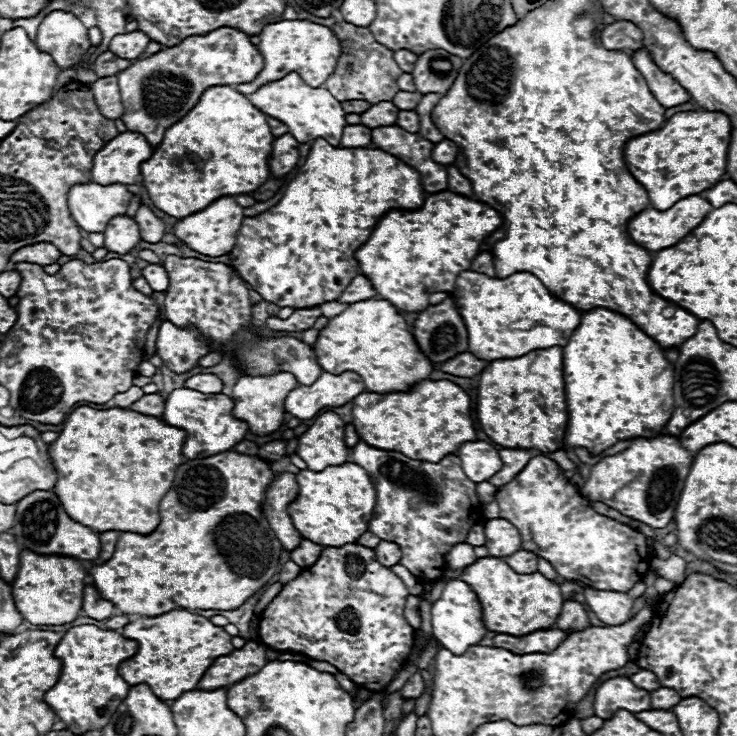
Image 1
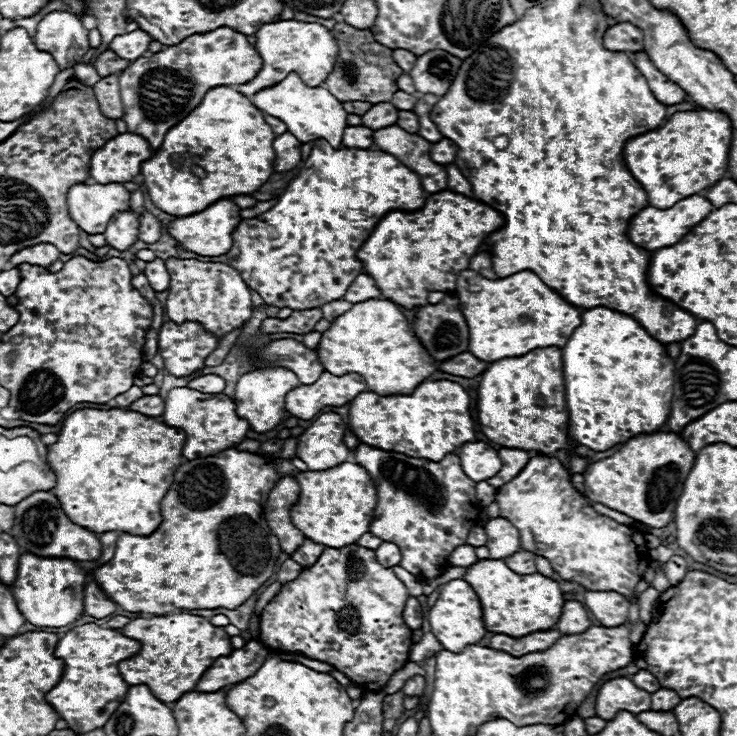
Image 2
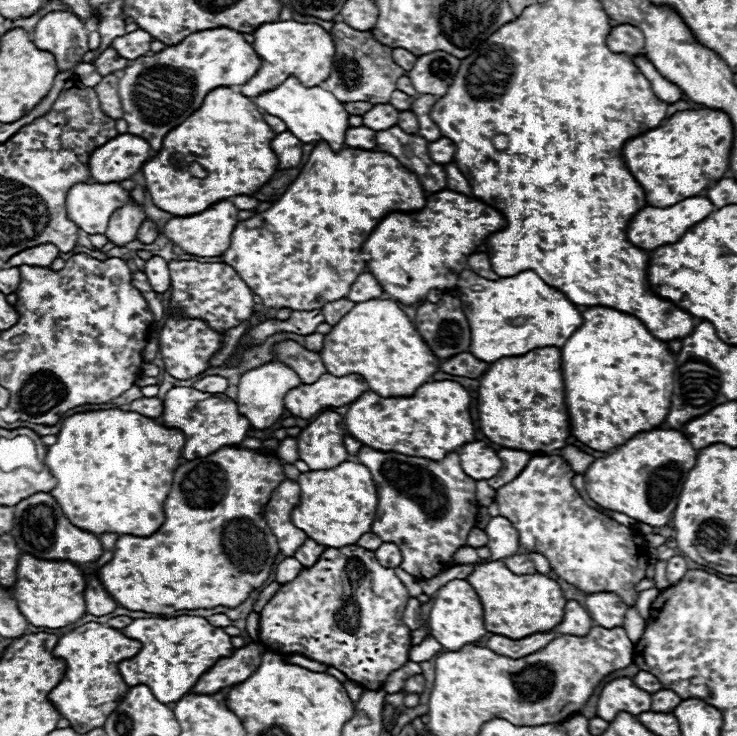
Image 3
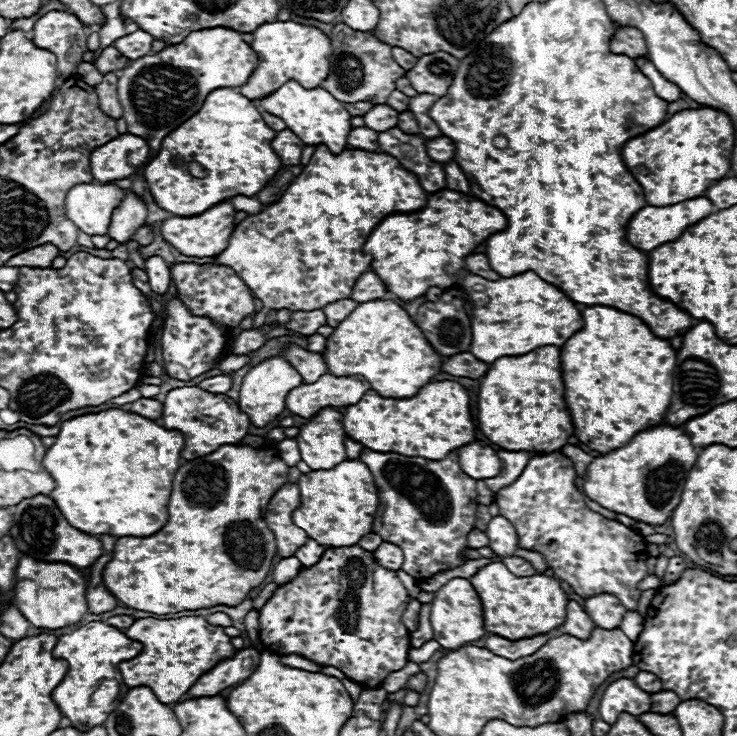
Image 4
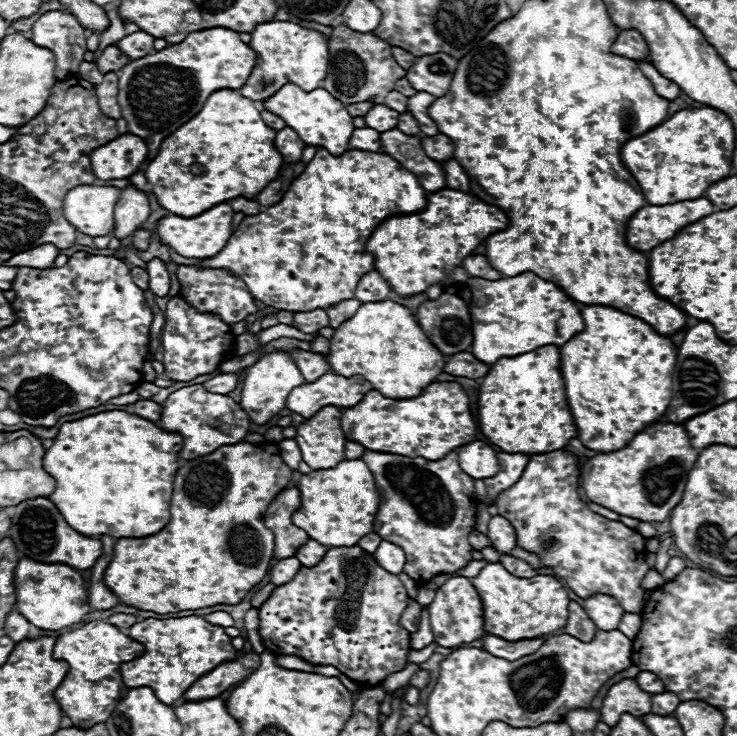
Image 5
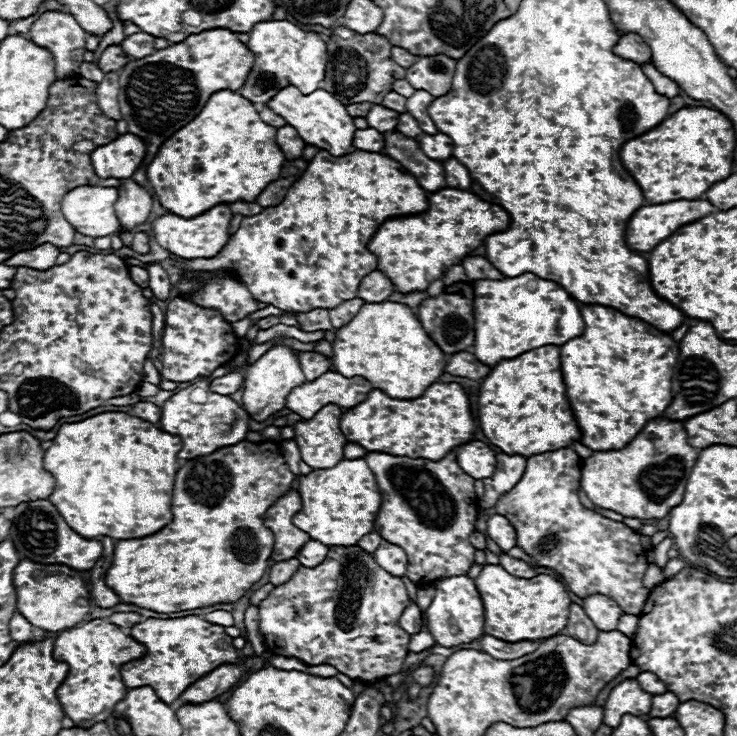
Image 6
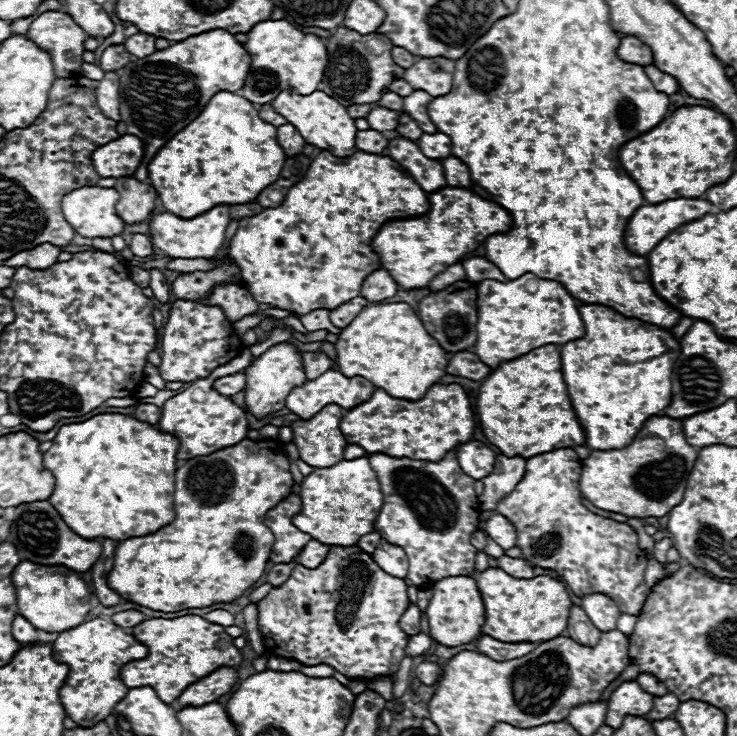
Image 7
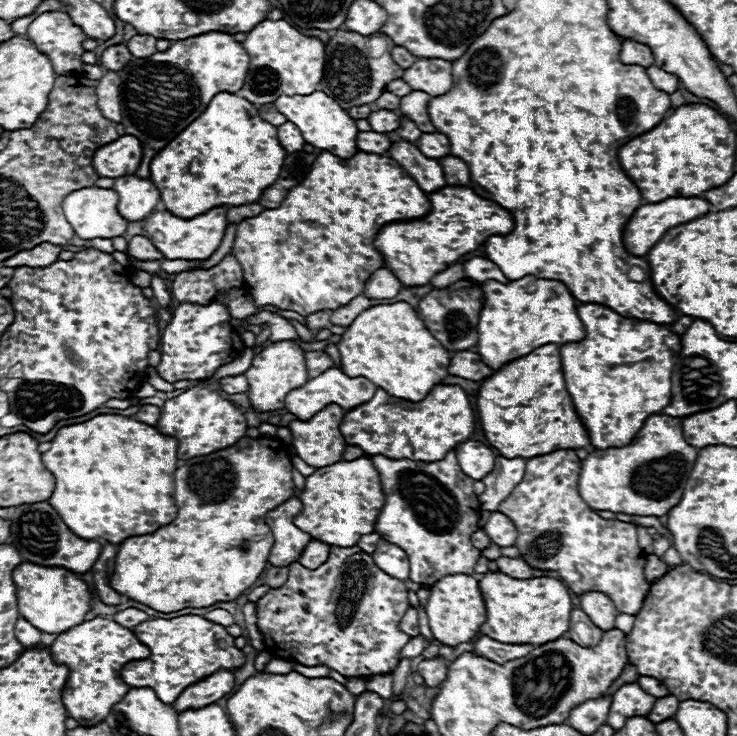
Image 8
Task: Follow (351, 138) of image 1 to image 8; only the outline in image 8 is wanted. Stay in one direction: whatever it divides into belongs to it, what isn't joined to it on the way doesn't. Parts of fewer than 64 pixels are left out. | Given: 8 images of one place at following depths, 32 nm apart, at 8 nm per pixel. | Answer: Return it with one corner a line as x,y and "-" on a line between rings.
368,130
368,132
358,132
356,138
356,146
362,152
370,152
370,154
384,154
390,148
390,140
386,134

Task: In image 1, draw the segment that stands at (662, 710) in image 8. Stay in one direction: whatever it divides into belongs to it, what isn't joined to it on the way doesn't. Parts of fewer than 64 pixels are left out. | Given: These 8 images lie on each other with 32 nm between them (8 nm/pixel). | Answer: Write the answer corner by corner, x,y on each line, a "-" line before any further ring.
660,686
658,690
652,690
650,698
652,698
652,708
654,710
670,710
672,706
676,706
682,700
676,690
664,688
664,686

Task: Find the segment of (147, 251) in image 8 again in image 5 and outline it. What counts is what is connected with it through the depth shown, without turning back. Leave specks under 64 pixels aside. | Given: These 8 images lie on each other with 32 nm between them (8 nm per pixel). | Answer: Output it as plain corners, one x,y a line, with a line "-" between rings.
140,228
140,230
134,232
134,248
136,250
146,250
148,244
150,244
150,240
152,240
152,234
148,230

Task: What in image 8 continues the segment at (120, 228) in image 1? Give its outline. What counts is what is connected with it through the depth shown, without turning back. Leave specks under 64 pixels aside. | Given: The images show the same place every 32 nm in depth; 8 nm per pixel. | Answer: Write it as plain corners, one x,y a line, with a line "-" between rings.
134,174
116,178
114,190
120,194
118,212
128,222
144,220
160,200
160,192
152,180
140,180

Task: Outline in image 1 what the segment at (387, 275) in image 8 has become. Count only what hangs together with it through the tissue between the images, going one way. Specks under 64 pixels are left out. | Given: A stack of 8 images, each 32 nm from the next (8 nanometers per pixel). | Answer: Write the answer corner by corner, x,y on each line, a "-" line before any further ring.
358,274
356,278
352,278
352,282
346,286
346,290
340,294
340,298
336,302
352,304
358,300
368,300
368,298
376,298
376,292
374,292
370,280
362,274

